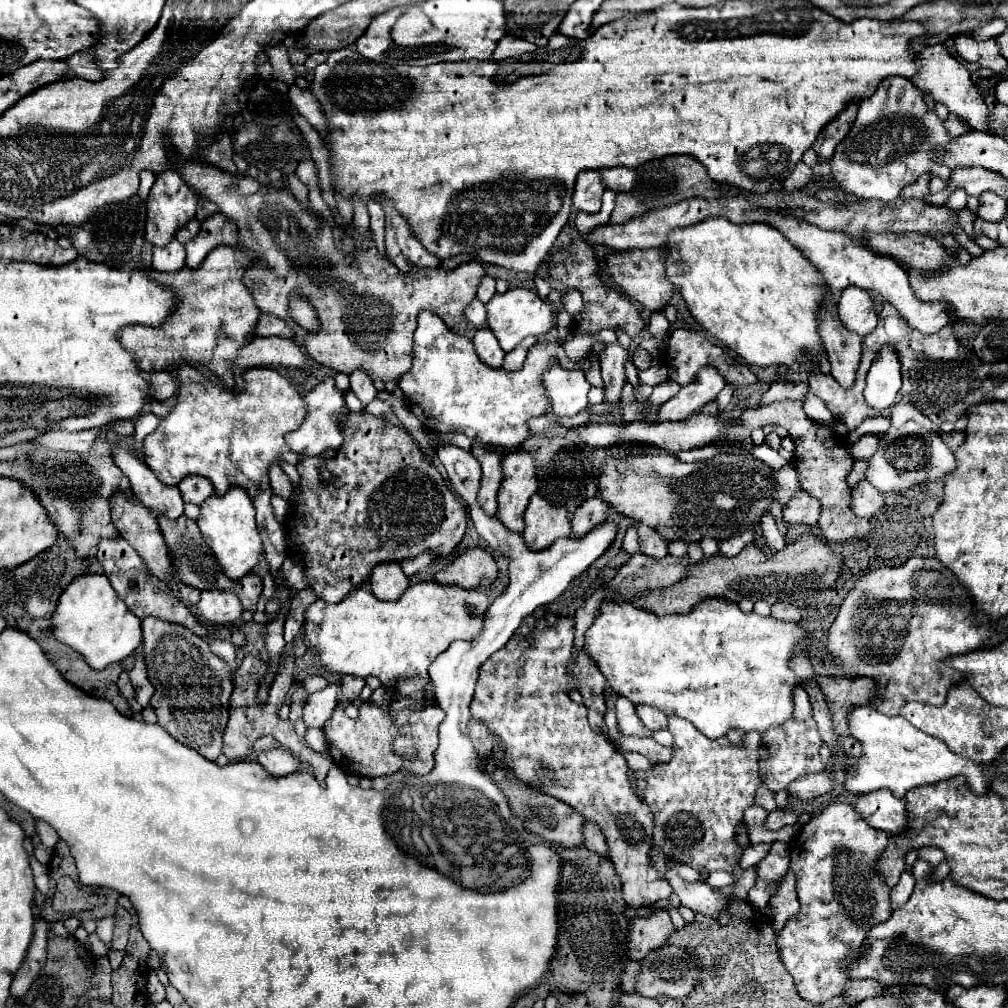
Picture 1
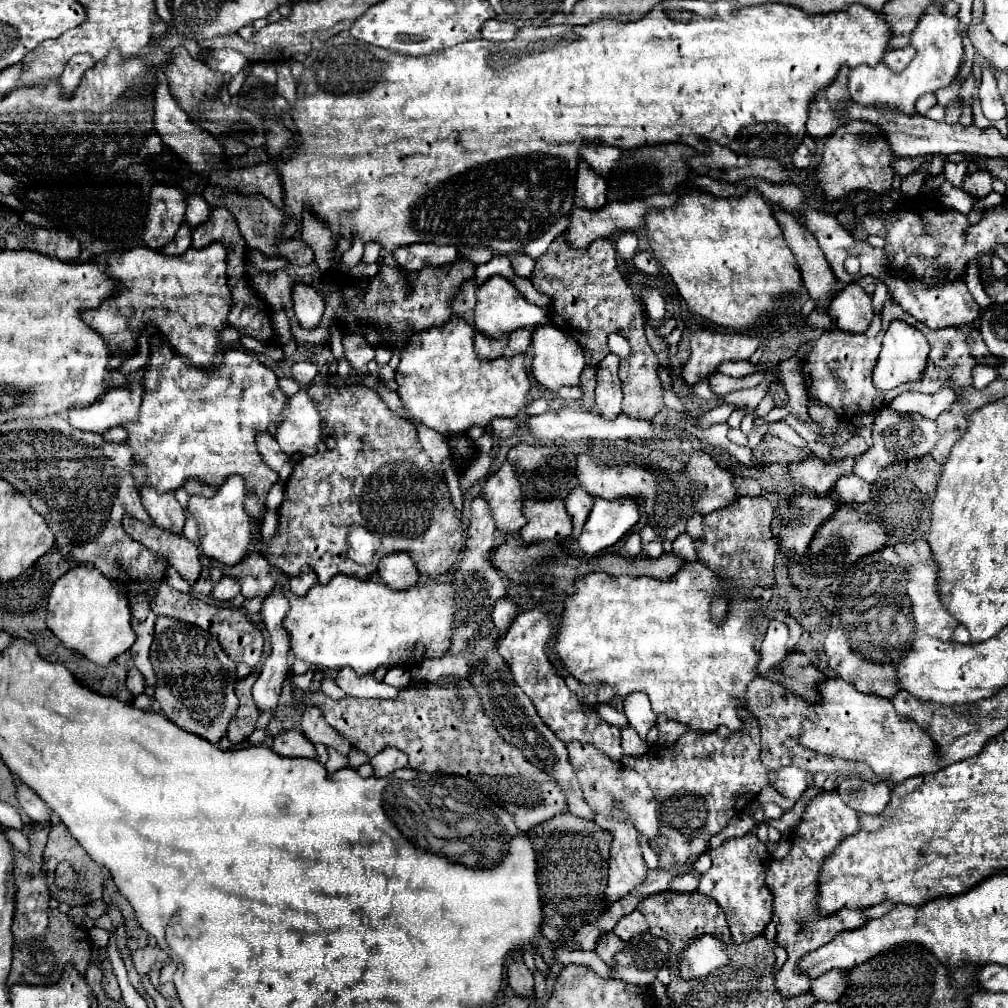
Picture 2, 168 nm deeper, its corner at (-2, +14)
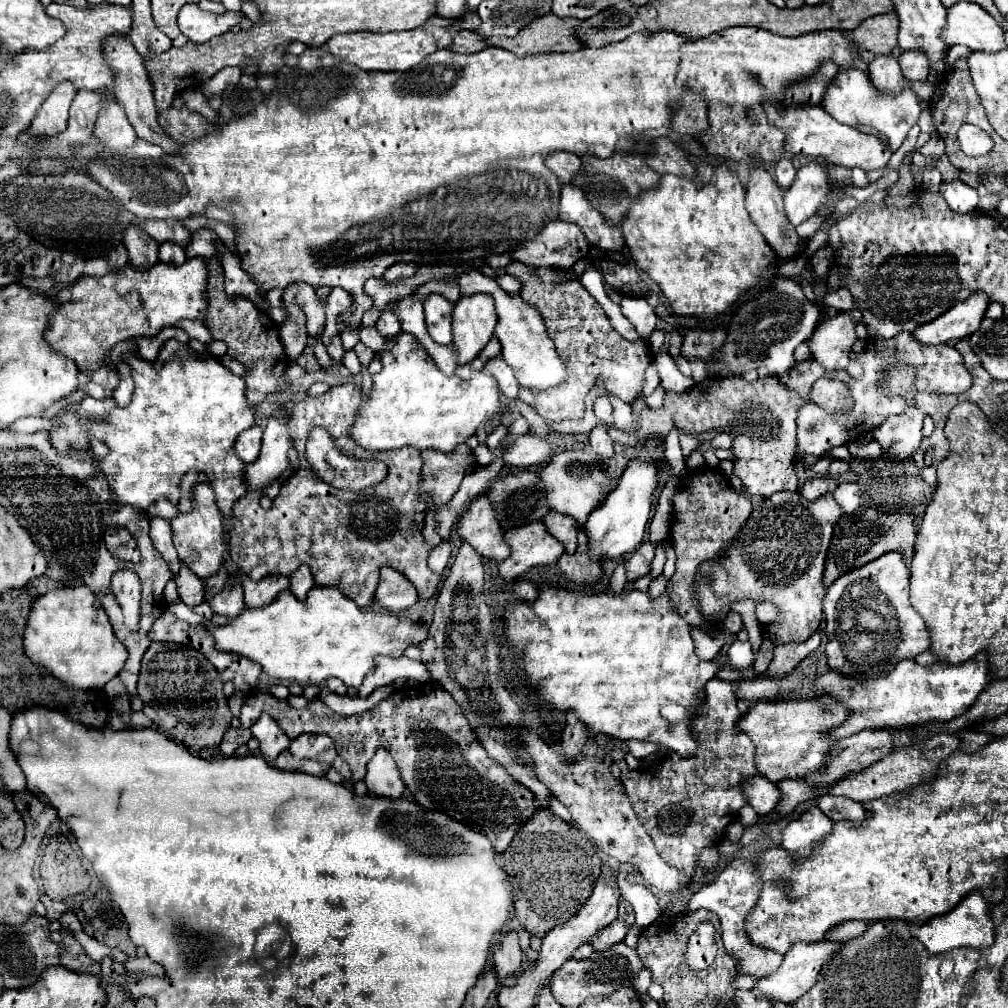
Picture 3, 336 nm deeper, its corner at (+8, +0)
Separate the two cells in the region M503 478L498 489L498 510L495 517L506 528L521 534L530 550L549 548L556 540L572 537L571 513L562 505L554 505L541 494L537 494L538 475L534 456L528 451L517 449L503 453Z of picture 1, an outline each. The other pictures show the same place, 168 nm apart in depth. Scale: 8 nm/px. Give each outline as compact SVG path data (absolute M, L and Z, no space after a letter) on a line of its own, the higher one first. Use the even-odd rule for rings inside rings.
M517 449L503 453L503 478L498 489L498 510L495 517L517 534L525 530L524 512L530 497L537 493L538 475L534 456Z
M541 494L530 497L524 515L525 530L521 536L530 550L549 548L559 538L572 537L572 514L562 505L551 504Z

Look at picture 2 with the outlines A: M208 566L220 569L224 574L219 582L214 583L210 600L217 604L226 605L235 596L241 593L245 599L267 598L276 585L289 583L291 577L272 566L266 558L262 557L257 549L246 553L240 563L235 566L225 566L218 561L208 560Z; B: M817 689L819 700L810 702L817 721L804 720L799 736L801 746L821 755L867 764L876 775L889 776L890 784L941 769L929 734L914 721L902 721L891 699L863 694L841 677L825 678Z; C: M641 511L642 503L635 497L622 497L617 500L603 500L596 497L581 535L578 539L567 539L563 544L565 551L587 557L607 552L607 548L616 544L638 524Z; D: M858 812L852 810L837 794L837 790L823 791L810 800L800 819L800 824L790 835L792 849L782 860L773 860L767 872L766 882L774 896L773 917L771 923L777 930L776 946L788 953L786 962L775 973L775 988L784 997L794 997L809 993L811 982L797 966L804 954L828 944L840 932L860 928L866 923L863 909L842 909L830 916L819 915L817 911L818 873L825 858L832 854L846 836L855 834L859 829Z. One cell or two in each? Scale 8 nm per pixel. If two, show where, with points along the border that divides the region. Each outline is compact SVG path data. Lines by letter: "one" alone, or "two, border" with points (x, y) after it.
A: two, border (224, 575), (235, 577), (239, 581), (241, 592)
B: one
C: one
D: one

